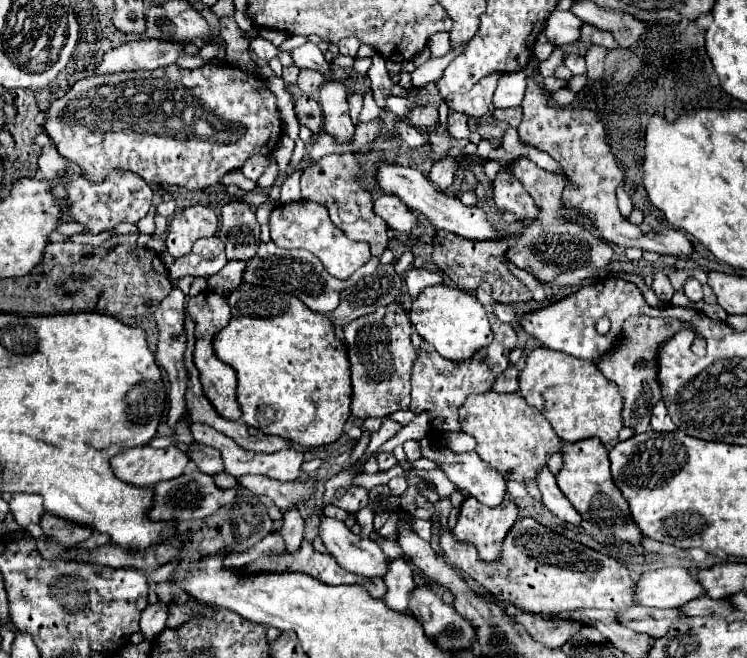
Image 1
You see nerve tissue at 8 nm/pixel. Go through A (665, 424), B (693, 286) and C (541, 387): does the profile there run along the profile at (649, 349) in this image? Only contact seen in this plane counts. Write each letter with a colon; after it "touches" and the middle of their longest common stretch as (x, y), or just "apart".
A: touches (651, 411)
B: apart
C: touches (616, 387)

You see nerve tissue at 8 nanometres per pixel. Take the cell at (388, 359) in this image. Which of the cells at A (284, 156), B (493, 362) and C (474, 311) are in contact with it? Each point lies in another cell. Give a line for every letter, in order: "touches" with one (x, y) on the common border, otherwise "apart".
A: apart
B: touches (409, 378)
C: touches (411, 322)

